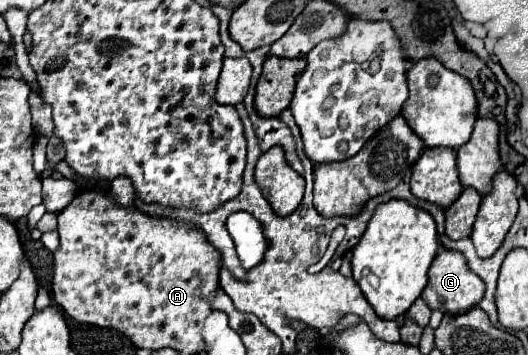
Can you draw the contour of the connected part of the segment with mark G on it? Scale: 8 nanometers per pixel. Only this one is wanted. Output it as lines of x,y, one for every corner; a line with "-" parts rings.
441,250
429,268
429,282
421,292
421,298
431,310
441,310
443,314
459,314
465,308
477,306
483,298
483,292
485,282
481,282
481,278
469,270
463,254
455,250

